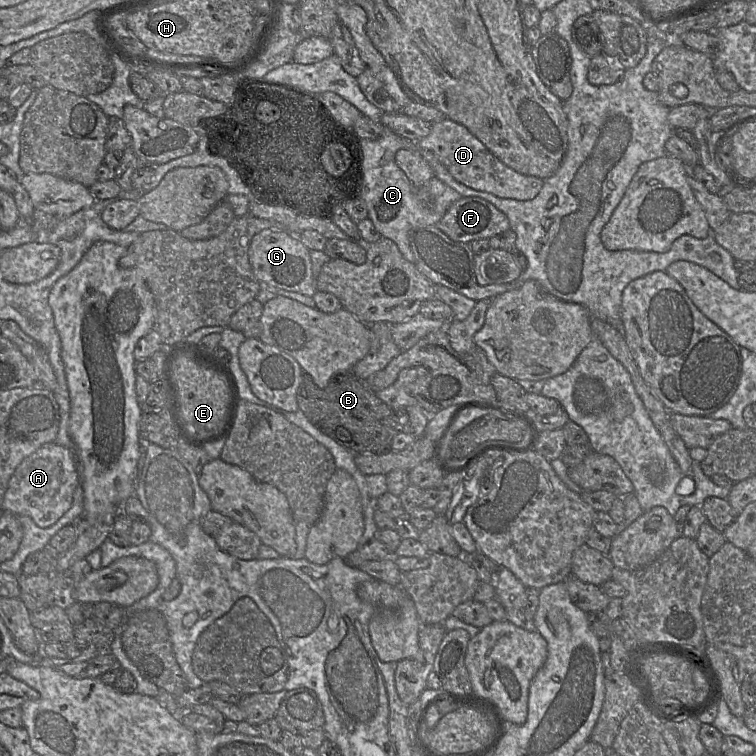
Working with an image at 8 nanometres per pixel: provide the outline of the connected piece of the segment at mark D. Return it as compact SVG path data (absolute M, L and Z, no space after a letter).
M447 117L434 122L431 132L419 140L418 146L431 151L456 181L500 198L532 200L544 183L541 178L518 173L502 163L465 126Z

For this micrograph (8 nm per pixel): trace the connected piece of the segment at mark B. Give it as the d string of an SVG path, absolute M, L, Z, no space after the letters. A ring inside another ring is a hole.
M351 371L335 373L325 388L319 388L312 377L302 372L296 391L298 409L321 434L329 437L338 446L354 455L383 455L392 451L392 441L398 431L396 410L383 402L376 395L376 390L367 379L356 376Z

